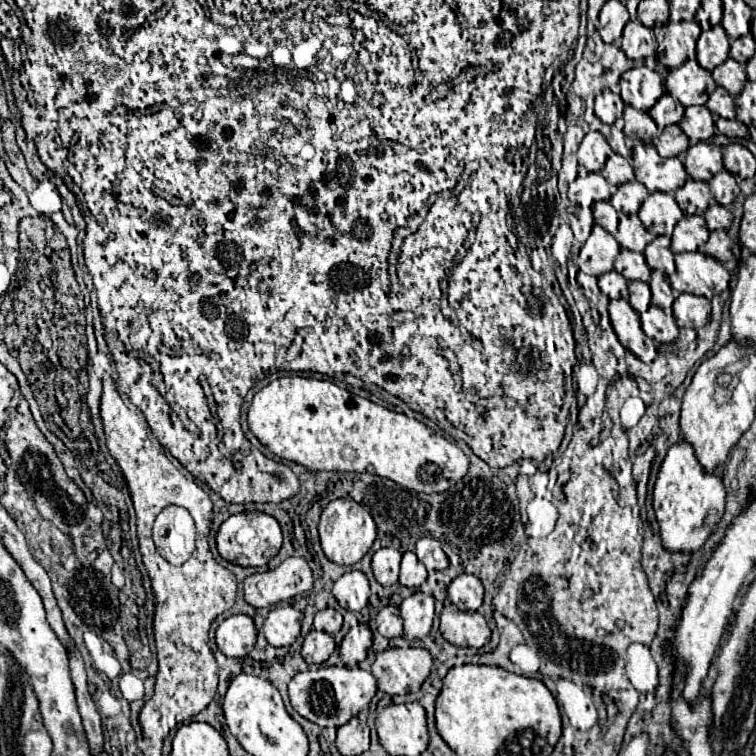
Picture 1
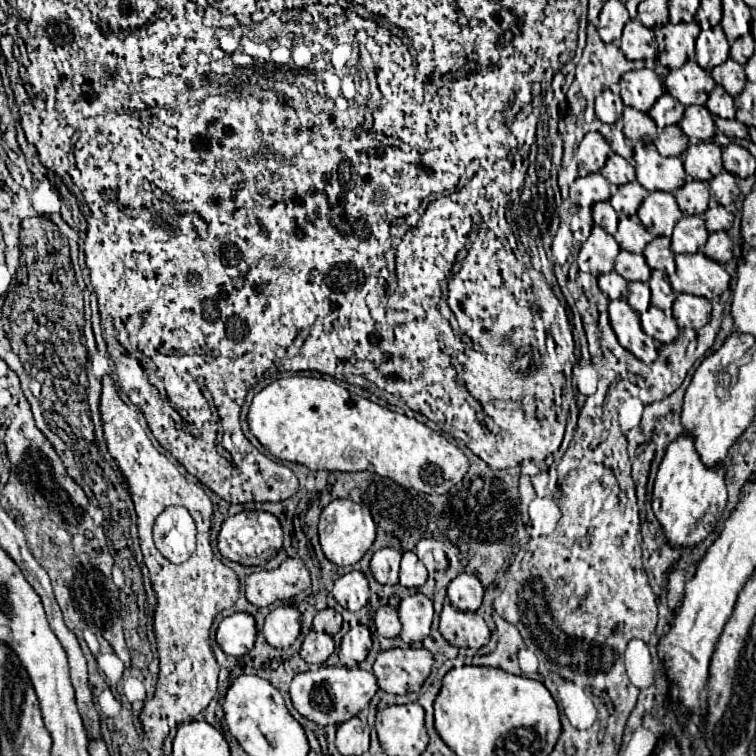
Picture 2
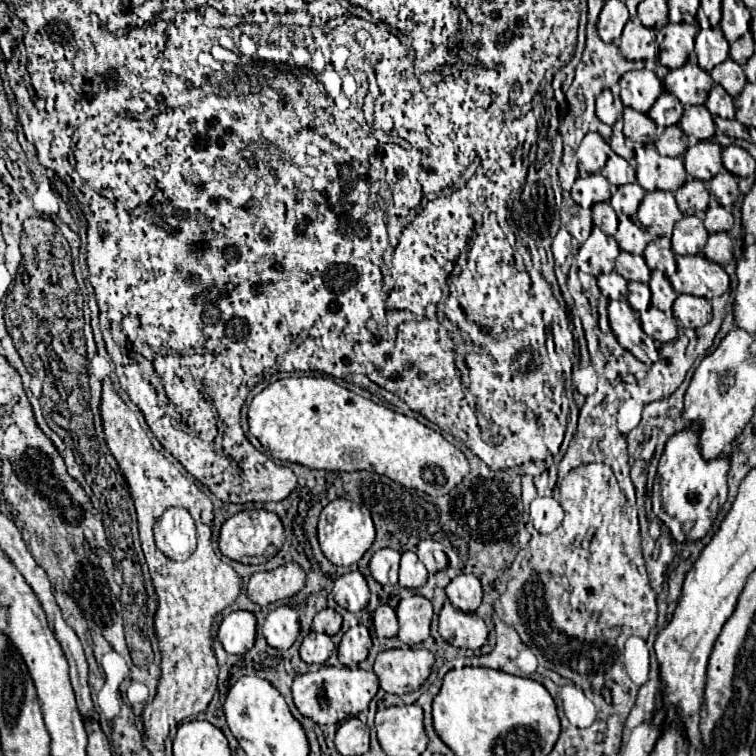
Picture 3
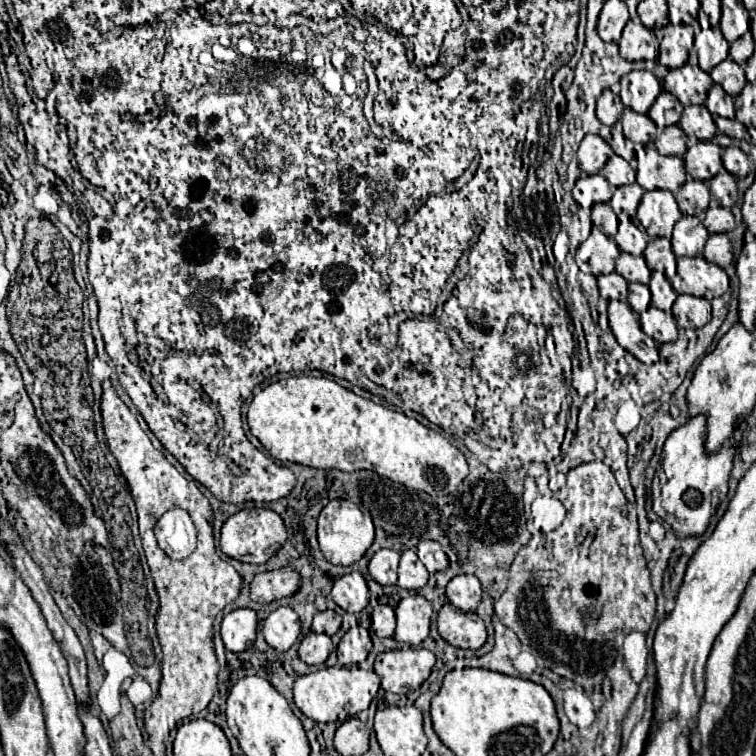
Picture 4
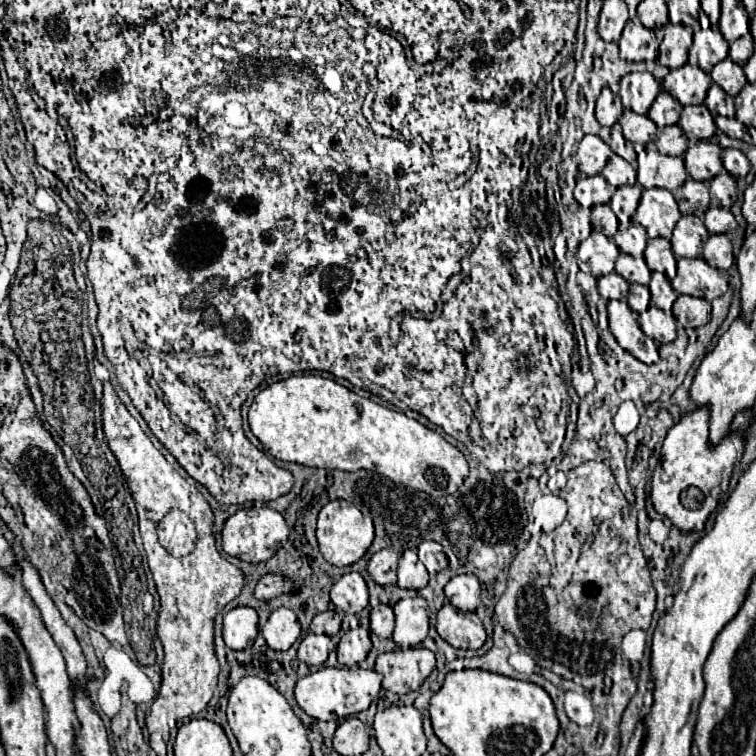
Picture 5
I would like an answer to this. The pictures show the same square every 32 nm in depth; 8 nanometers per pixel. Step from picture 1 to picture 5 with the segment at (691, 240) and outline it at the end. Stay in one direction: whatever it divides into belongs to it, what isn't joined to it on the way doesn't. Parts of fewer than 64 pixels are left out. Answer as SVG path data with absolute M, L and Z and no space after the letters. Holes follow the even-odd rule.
M682 216L672 234L672 252L676 258L698 258L702 254L708 230L698 216Z

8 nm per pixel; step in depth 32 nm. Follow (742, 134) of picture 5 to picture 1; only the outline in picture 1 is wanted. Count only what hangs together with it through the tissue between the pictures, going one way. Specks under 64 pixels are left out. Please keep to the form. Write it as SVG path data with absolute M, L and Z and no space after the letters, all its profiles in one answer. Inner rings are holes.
M718 118L716 120L716 126L722 134L726 134L728 138L746 138L748 136L748 128L738 122L738 120L724 120L724 118Z

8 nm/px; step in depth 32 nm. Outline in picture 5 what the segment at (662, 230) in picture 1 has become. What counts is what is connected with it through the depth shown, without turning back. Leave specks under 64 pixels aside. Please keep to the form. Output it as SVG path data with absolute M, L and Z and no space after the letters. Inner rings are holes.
M648 188L642 192L636 222L646 228L648 238L672 238L676 222L682 218L674 196L664 188Z

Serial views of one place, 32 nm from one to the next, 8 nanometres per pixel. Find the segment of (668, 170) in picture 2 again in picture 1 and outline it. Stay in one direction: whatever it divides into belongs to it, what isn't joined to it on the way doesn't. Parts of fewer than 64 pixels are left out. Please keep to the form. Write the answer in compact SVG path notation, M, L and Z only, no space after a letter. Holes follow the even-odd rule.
M634 142L632 148L636 180L648 188L648 192L674 192L686 182L684 164L678 158L662 158L654 144Z

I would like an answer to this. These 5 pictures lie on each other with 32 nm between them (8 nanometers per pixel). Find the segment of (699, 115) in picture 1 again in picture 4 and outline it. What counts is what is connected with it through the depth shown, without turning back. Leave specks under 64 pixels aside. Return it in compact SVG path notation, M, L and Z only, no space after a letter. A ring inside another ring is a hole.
M684 106L680 128L696 140L710 140L716 134L716 124L706 106Z

